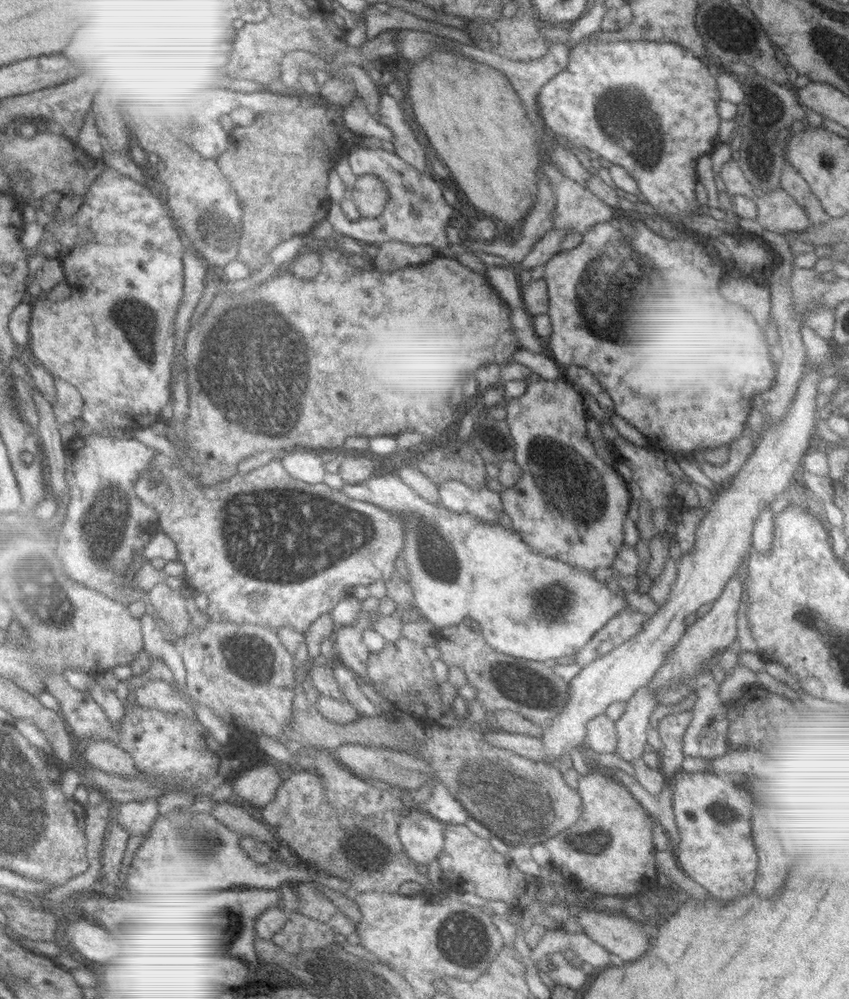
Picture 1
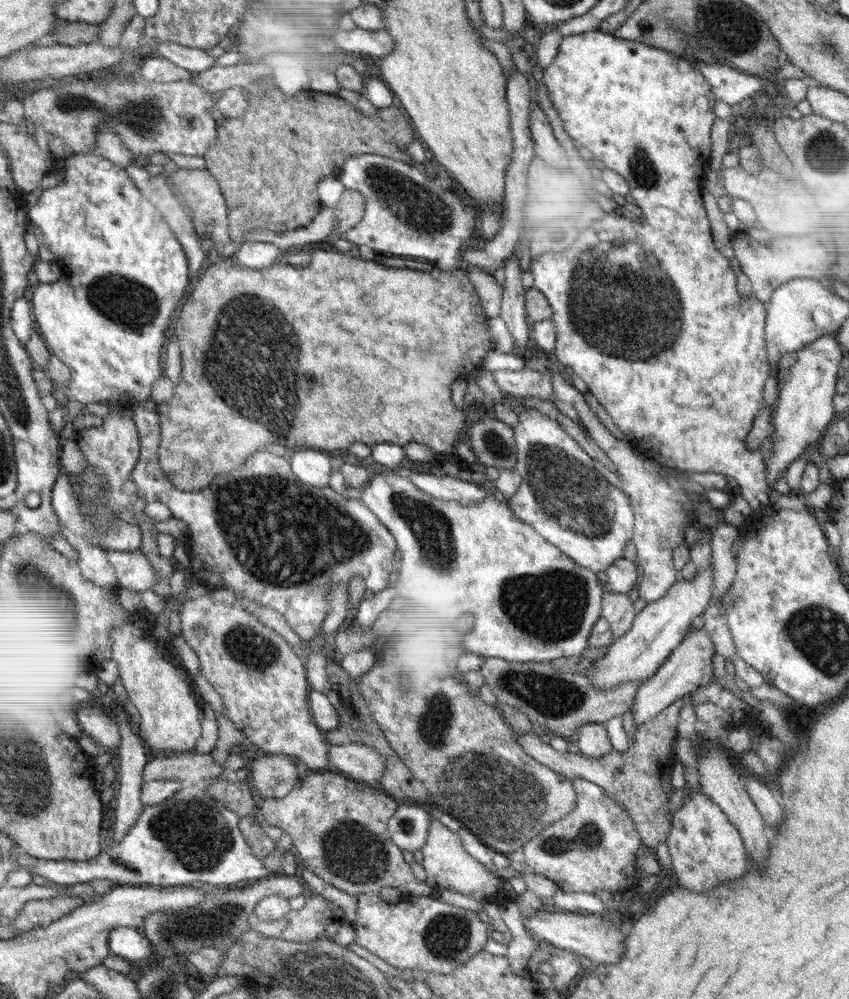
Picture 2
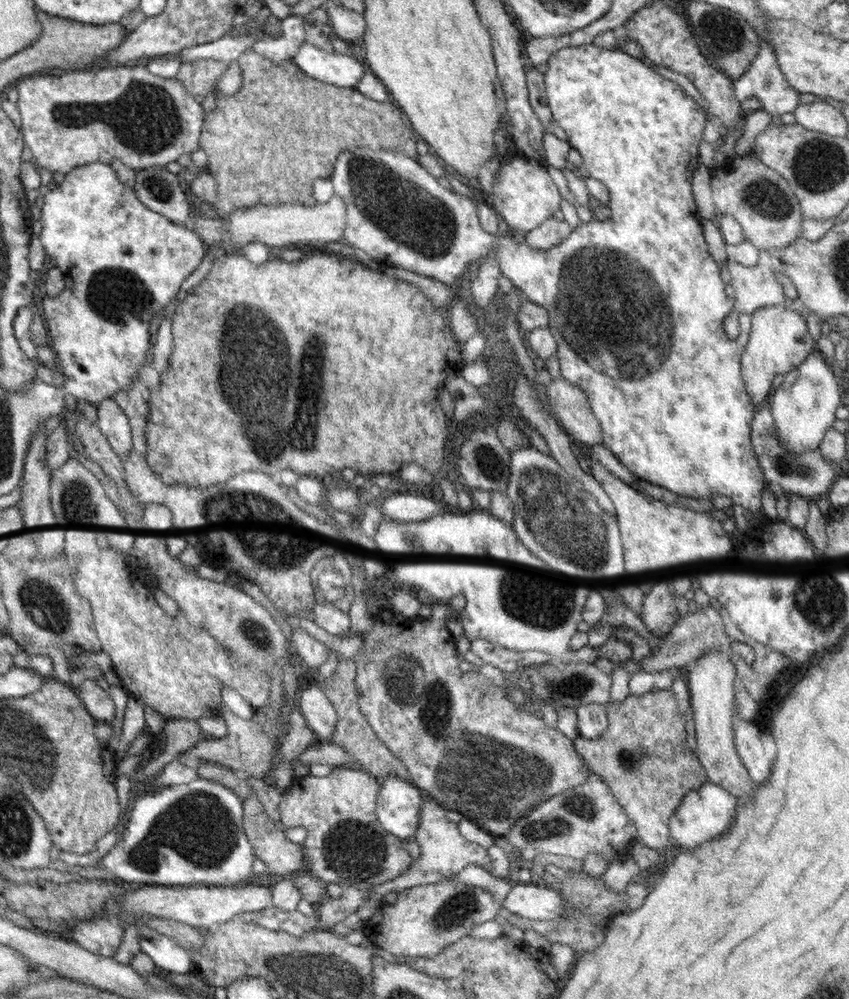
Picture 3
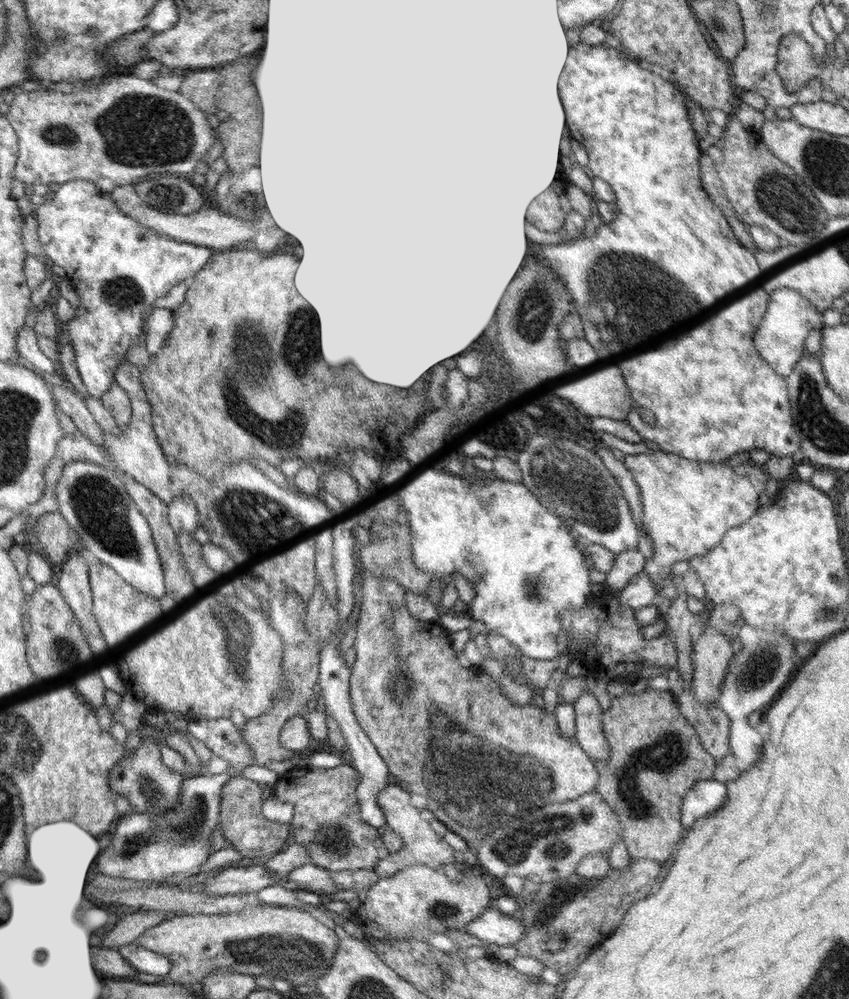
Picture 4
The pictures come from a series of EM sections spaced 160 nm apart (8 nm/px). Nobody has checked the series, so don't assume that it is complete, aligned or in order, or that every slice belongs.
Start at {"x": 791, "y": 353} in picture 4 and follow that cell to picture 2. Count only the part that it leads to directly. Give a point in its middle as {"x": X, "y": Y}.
{"x": 801, "y": 311}

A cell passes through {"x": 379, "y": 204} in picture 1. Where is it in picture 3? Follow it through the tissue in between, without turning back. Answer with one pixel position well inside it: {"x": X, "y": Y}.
{"x": 274, "y": 226}

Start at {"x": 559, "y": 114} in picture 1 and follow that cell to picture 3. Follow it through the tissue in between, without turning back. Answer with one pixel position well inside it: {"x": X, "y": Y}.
{"x": 637, "y": 304}

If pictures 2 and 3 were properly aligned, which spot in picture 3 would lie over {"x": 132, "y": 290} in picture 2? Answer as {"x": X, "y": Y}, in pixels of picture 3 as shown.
{"x": 134, "y": 292}

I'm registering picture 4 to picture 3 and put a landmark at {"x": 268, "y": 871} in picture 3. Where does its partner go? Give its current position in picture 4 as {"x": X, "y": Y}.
{"x": 243, "y": 857}

